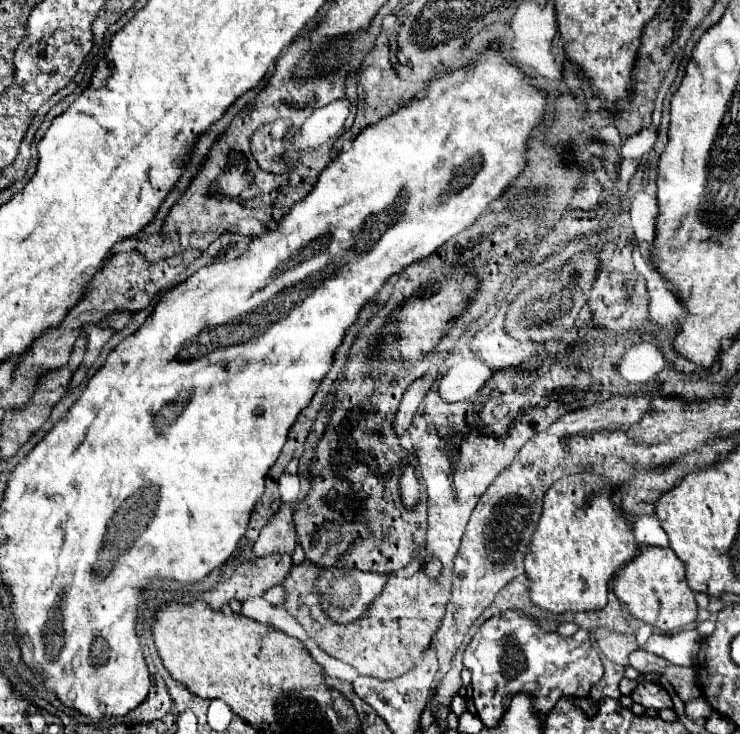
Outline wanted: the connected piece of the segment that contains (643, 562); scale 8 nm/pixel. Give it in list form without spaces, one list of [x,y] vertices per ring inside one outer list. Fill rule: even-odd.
[[[644,547],[640,555],[614,577],[612,591],[636,619],[658,627],[662,633],[672,633],[696,621],[694,591],[686,583],[684,563],[670,547]]]

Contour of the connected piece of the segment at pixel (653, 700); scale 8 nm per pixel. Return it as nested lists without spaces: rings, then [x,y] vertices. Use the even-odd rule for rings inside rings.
[[[640,681],[630,697],[634,699],[634,703],[644,705],[646,709],[650,707],[652,709],[664,709],[664,707],[672,709],[672,699],[668,691],[660,683],[654,683],[654,681]]]

